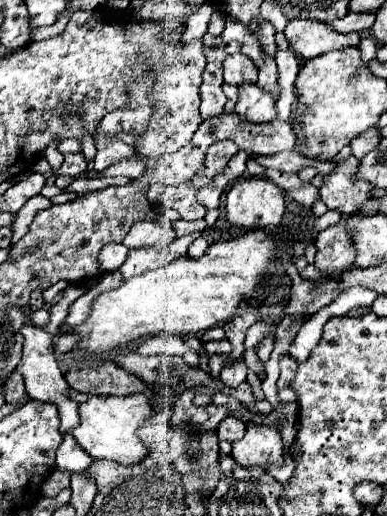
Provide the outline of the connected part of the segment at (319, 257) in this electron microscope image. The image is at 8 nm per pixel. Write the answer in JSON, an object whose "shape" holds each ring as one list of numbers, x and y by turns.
{"shape":[[343,215,335,227,321,231,315,239,315,267,323,273,319,281,341,281,341,273,355,261,355,245,351,243,351,237,345,235,343,227,345,219,347,215]]}

